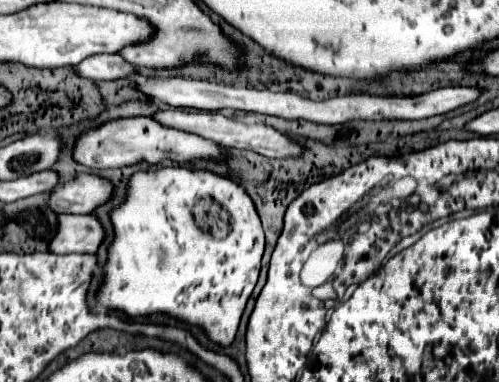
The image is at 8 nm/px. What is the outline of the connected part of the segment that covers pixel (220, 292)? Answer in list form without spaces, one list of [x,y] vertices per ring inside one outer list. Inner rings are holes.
[[[183,166],[153,168],[153,172],[137,172],[129,180],[127,200],[111,212],[111,222],[115,226],[115,237],[108,249],[103,284],[95,296],[98,307],[129,312],[129,316],[147,316],[153,312],[165,312],[187,324],[197,324],[205,328],[207,336],[213,342],[229,346],[237,334],[237,326],[245,310],[245,304],[255,288],[265,248],[265,234],[261,220],[245,188],[213,172],[189,170]],[[197,202],[199,208],[195,208],[195,218],[201,220],[201,224],[205,222],[205,228],[207,230],[211,228],[213,236],[205,232],[191,214]]]

